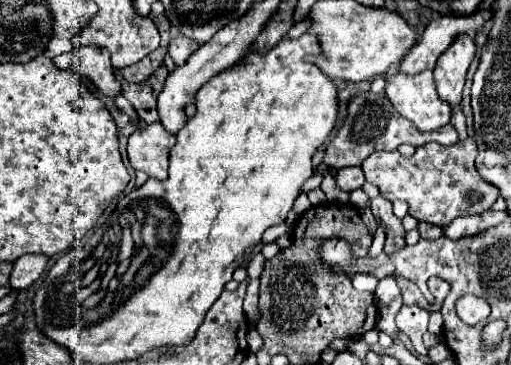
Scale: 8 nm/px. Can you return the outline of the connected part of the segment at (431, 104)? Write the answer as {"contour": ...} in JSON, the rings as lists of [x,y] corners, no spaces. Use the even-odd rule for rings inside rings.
{"contour":[[[424,71],[416,77],[408,77],[402,73],[396,73],[392,77],[386,77],[386,97],[390,103],[396,107],[396,111],[406,117],[408,121],[414,123],[414,127],[422,133],[432,133],[450,123],[452,117],[452,107],[444,99],[440,99],[436,91],[436,81],[432,77],[432,71]]]}

